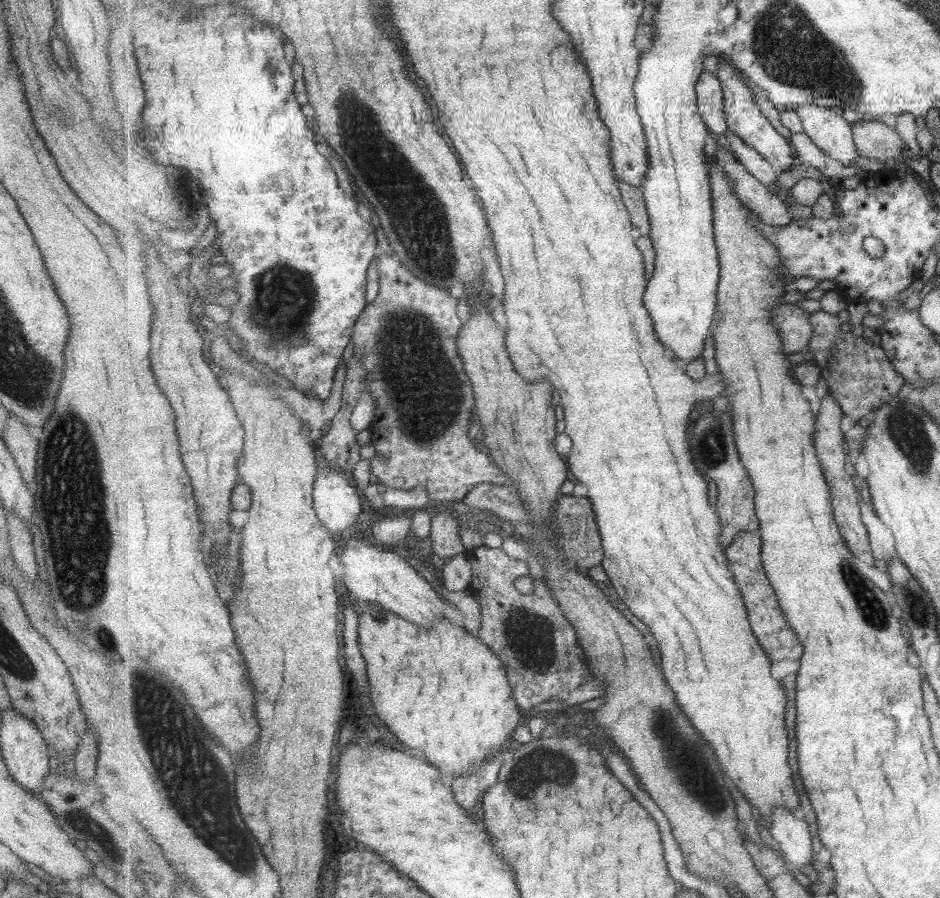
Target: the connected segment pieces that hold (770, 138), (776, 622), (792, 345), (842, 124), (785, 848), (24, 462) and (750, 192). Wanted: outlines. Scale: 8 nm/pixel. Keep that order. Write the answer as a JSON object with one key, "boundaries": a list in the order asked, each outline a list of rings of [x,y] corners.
{"boundaries":[[[[722,60],[722,67],[718,78],[724,90],[724,107],[731,133],[737,135],[737,137],[741,137],[745,141],[745,144],[757,150],[767,162],[780,164],[785,171],[790,170],[794,166],[793,162],[795,162],[795,154],[793,154],[791,144],[787,142],[787,138],[783,138],[771,126],[771,122],[767,118],[763,117],[759,106],[755,104],[753,92],[745,86],[745,82],[741,80],[741,76],[737,74],[738,72],[739,70],[736,67],[728,64],[726,60]]],[[[744,530],[731,546],[726,547],[731,572],[735,573],[735,582],[738,583],[744,596],[752,629],[766,650],[767,656],[773,663],[779,662],[779,660],[800,660],[804,653],[803,643],[798,639],[798,634],[791,628],[791,624],[787,623],[786,616],[783,615],[778,594],[775,593],[764,570],[762,549],[762,535],[757,531]]],[[[782,303],[774,309],[774,320],[784,340],[784,351],[787,354],[802,353],[809,349],[815,331],[810,317],[796,303]]],[[[811,103],[797,105],[794,112],[797,112],[797,116],[803,122],[804,134],[807,134],[811,141],[821,148],[829,158],[838,160],[847,166],[857,166],[855,160],[857,160],[859,152],[854,142],[854,126],[847,122],[841,114],[838,114],[832,108],[819,107]]],[[[776,808],[772,815],[773,822],[769,831],[785,860],[800,871],[801,868],[815,864],[813,836],[809,832],[809,824],[801,819],[800,814],[783,808]]],[[[8,418],[7,426],[3,431],[4,440],[7,450],[12,454],[14,463],[19,469],[23,482],[33,489],[35,482],[36,469],[36,448],[38,441],[31,437],[27,426],[19,419]]],[[[716,146],[717,160],[734,182],[737,196],[763,223],[769,226],[787,226],[794,222],[784,199],[769,190],[755,175],[739,162],[736,155]]]]}

